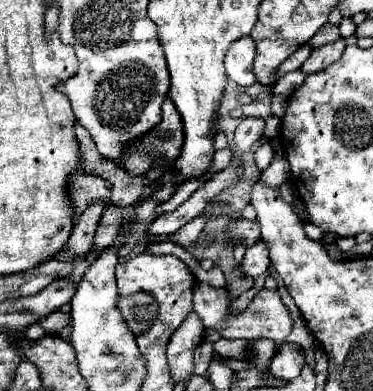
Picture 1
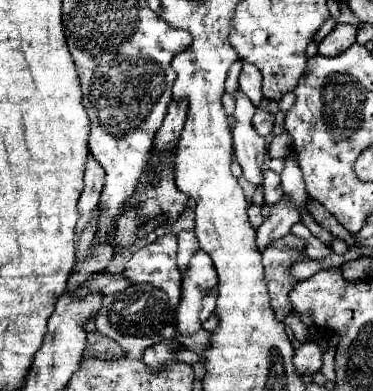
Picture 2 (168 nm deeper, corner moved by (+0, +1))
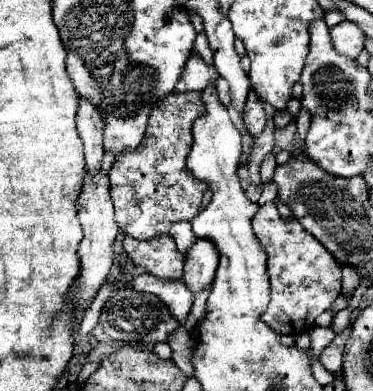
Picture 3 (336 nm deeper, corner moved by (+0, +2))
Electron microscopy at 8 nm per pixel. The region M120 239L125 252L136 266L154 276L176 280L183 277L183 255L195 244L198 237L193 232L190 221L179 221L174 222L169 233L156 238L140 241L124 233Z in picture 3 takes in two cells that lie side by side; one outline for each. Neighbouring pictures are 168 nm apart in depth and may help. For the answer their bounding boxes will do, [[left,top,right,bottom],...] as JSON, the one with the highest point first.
[[168,221,198,254],[120,233,184,280]]

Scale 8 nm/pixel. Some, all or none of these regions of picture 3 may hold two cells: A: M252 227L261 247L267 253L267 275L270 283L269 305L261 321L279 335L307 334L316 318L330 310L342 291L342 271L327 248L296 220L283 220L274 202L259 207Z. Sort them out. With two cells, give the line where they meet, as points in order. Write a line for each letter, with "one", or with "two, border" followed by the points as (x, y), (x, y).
A: one

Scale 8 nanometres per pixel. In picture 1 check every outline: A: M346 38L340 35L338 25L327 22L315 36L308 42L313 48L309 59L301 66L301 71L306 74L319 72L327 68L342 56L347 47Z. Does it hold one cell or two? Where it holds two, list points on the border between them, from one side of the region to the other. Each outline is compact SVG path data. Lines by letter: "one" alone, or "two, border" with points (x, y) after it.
A: two, border (341, 37), (335, 41), (323, 43), (313, 50)

